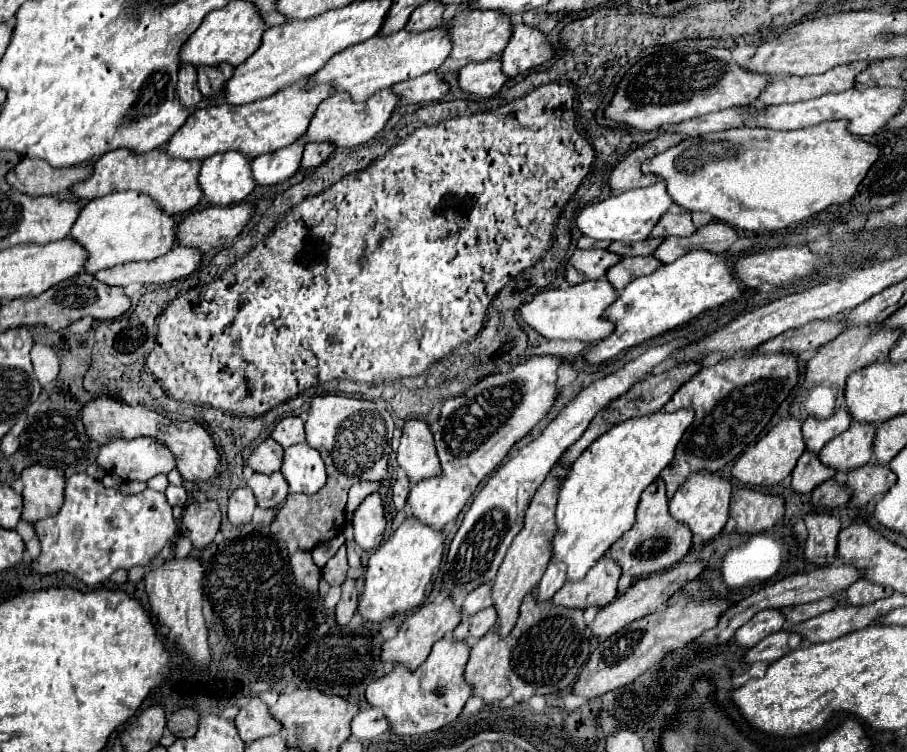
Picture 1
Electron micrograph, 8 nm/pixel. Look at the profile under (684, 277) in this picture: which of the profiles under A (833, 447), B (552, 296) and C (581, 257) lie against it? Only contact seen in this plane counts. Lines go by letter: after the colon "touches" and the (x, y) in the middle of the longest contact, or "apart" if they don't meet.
A: apart
B: touches (607, 320)
C: apart

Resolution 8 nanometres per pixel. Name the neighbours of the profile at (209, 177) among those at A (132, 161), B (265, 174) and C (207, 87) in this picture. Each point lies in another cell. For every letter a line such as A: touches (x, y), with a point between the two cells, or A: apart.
A: touches (199, 181)
B: touches (252, 174)
C: apart

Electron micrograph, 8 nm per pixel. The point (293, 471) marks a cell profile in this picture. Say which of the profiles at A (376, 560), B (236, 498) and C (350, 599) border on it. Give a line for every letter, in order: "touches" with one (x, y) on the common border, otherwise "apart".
A: apart
B: apart
C: apart

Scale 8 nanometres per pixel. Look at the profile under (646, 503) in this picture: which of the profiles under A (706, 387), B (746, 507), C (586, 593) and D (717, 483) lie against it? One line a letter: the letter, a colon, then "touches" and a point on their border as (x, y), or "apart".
A: touches (666, 487)
B: apart
C: touches (616, 561)
D: touches (679, 520)

